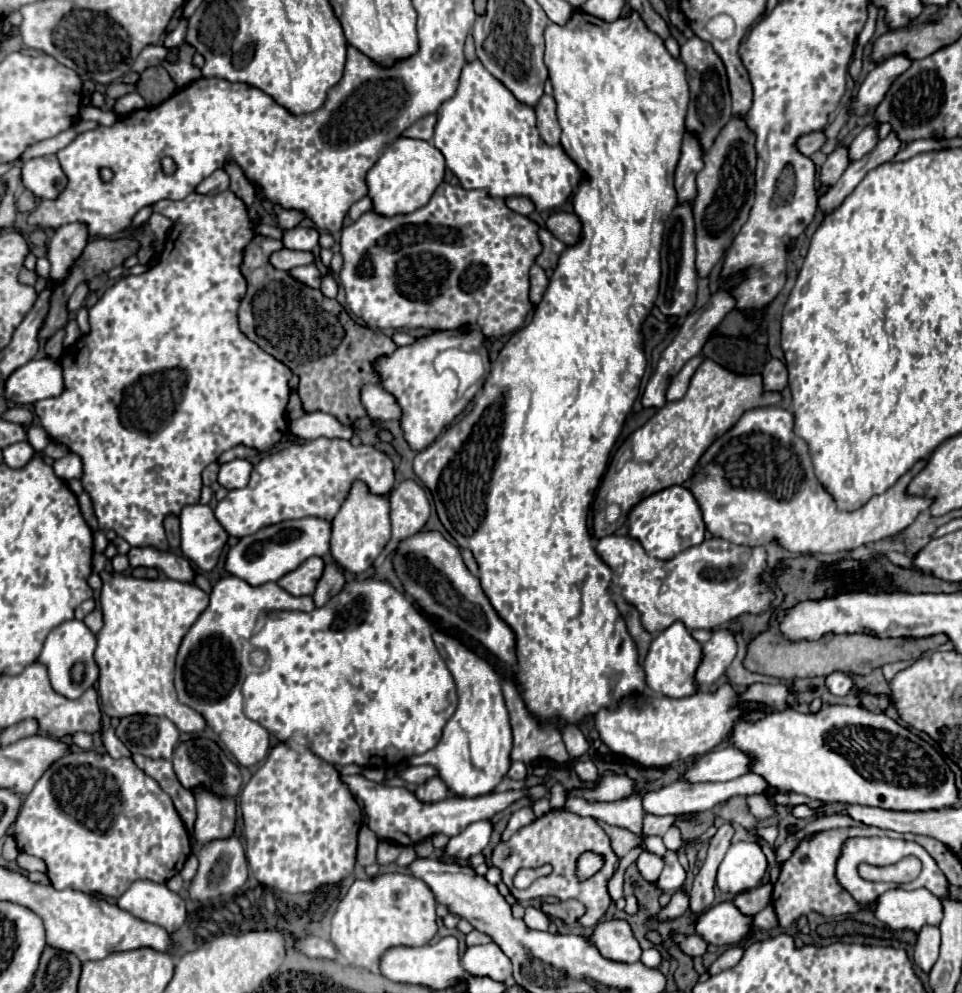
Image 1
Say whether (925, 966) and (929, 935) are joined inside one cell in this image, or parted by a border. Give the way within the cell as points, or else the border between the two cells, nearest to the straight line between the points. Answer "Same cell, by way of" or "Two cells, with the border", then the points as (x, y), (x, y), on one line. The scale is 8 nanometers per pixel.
Same cell, by way of (922, 951)

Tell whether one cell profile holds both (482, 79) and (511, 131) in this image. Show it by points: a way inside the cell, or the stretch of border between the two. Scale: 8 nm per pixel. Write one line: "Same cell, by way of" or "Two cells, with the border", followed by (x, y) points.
Same cell, by way of (491, 105)

